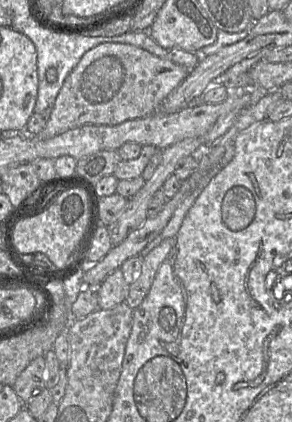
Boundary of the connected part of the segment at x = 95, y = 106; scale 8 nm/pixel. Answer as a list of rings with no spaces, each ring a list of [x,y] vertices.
[[[101,43],[87,51],[66,77],[43,131],[30,136],[49,139],[86,124],[113,126],[150,116],[190,70],[134,45]]]

